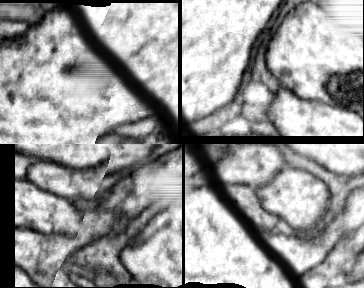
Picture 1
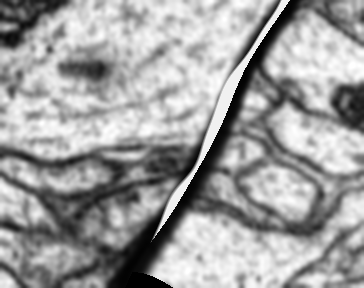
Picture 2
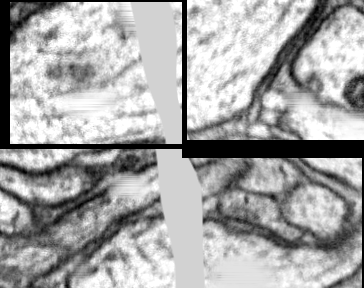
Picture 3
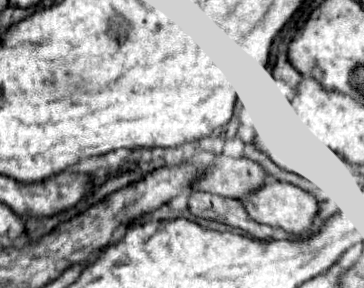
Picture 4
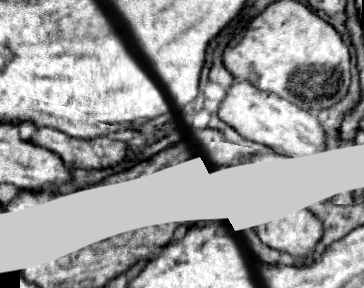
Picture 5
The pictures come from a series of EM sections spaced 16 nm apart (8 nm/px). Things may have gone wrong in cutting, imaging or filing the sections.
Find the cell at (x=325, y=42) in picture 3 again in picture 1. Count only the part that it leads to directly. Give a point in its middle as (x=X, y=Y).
(x=319, y=59)

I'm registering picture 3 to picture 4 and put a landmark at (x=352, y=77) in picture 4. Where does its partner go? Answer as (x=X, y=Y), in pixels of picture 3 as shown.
(x=349, y=88)

